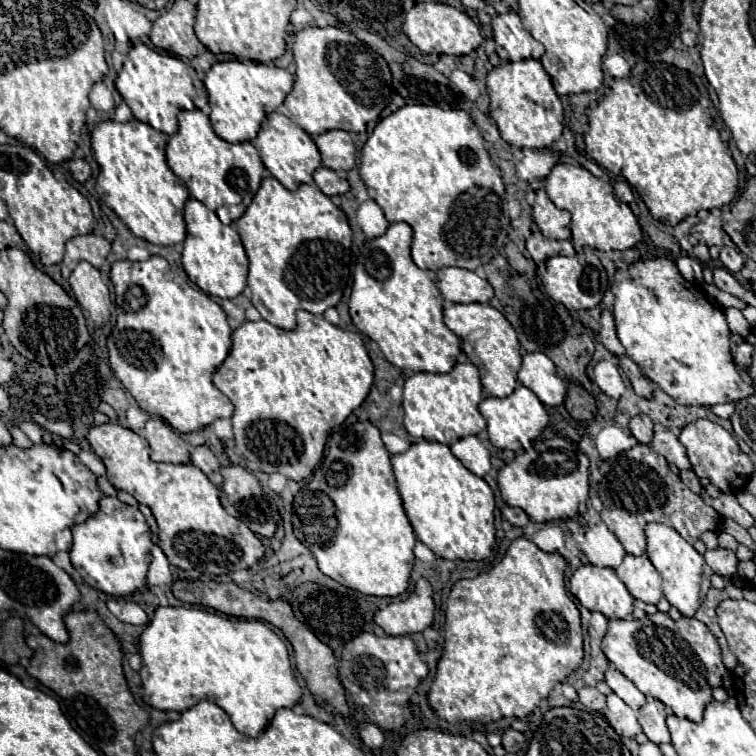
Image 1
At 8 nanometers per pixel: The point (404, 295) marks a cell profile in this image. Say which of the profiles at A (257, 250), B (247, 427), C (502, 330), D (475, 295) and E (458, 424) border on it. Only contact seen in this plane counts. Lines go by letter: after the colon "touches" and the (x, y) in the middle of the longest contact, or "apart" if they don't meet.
A: touches (352, 269)
B: touches (357, 331)
C: touches (450, 329)
D: touches (439, 290)
E: touches (434, 372)

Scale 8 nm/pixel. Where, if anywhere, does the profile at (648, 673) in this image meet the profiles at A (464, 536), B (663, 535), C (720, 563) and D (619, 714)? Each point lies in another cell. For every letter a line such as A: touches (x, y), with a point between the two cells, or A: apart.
A: apart
B: touches (687, 616)
C: apart
D: apart

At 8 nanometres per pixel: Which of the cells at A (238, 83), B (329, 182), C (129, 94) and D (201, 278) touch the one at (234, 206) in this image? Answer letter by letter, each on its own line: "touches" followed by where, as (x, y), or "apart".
A: touches (222, 137)
B: apart
C: touches (177, 117)
D: touches (210, 209)

